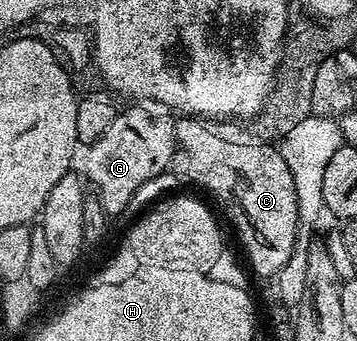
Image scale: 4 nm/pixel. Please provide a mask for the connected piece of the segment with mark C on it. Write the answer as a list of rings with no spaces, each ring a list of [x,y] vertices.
[[[183,116],[176,121],[173,170],[227,206],[248,264],[261,277],[270,279],[289,260],[298,236],[297,193],[292,173],[274,145],[230,142],[218,138],[207,126],[210,125],[194,116]]]

